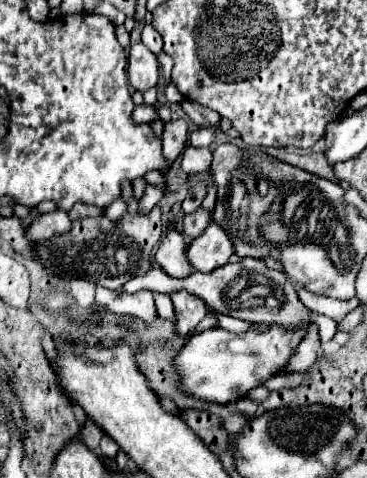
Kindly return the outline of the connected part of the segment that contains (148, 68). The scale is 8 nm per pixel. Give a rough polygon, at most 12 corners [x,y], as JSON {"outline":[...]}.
{"outline":[[135,36],[127,58],[129,84],[145,92],[159,80],[157,56]]}

